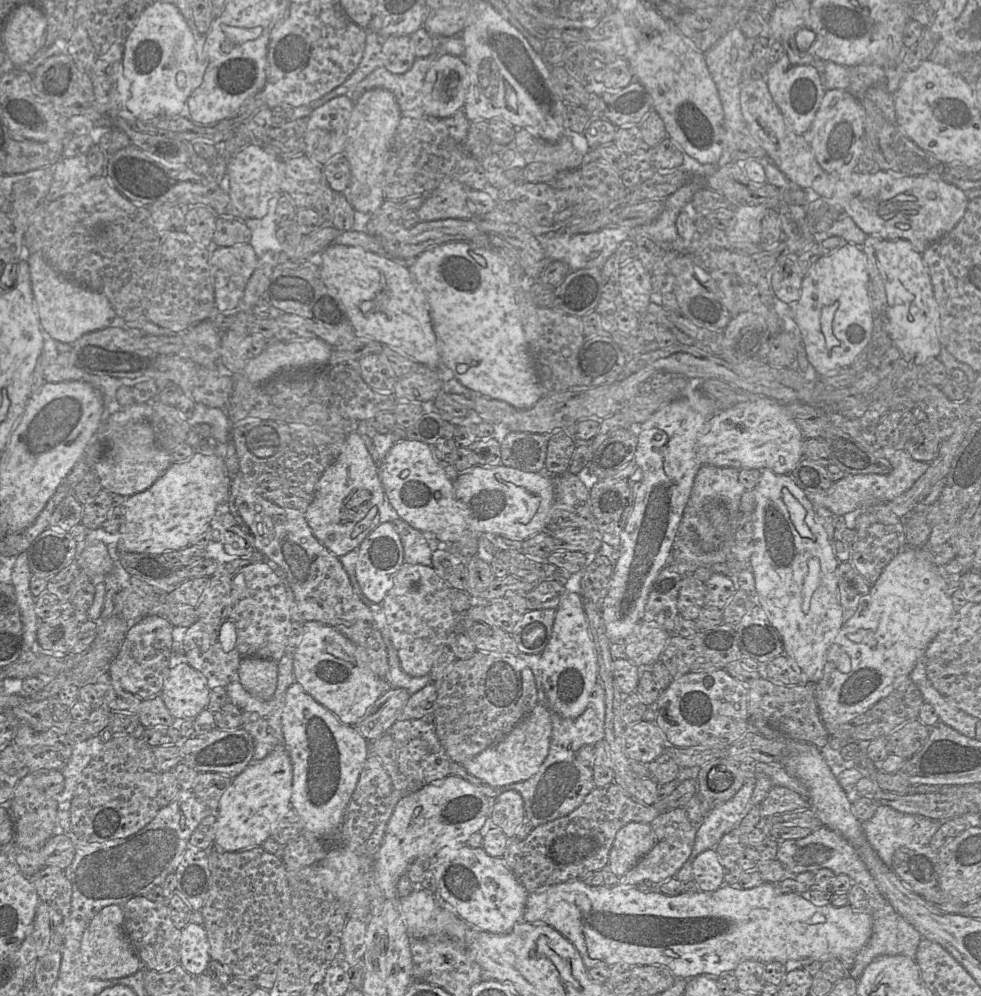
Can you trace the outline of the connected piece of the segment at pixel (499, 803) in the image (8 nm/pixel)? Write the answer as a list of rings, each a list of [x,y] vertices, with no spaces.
[[[503,791],[492,801],[489,820],[509,839],[515,836],[524,818],[523,798],[517,791]]]

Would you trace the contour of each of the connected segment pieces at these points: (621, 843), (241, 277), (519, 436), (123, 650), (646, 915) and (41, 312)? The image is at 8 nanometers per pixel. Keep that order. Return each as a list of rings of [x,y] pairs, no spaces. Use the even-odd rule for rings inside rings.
[[[629,822],[621,827],[613,840],[608,866],[618,878],[630,870],[654,845],[650,824]]]
[[[248,243],[210,248],[215,305],[220,313],[235,314],[258,259]]]
[[[494,425],[494,432],[496,433],[497,430],[501,433],[498,440],[501,450],[501,464],[524,472],[543,472],[545,470],[547,446],[551,434],[507,432],[505,431],[506,426],[507,425]]]
[[[157,615],[144,617],[131,624],[118,654],[107,668],[110,678],[123,690],[142,700],[160,694],[166,673],[171,666],[173,628],[168,620]]]
[[[572,880],[546,887],[528,893],[522,921],[529,923],[542,923],[548,925],[569,940],[580,954],[582,962],[587,969],[595,966],[612,966],[616,963],[626,963],[630,966],[638,965],[661,965],[667,967],[675,978],[692,979],[699,975],[718,977],[724,972],[732,972],[742,962],[748,960],[768,963],[780,961],[786,963],[789,960],[800,960],[804,958],[814,958],[821,964],[831,958],[839,958],[842,954],[857,954],[869,941],[872,934],[873,918],[869,910],[856,910],[850,904],[842,907],[835,907],[828,903],[825,905],[815,905],[804,899],[800,894],[792,891],[783,893],[774,884],[763,882],[750,889],[739,889],[736,886],[723,884],[715,891],[697,891],[692,893],[680,893],[668,896],[660,892],[644,893],[635,886],[617,884],[612,887],[587,886],[581,880]]]
[[[28,253],[30,280],[41,328],[53,339],[73,344],[85,334],[117,324],[119,319],[107,297],[59,274],[38,253]]]

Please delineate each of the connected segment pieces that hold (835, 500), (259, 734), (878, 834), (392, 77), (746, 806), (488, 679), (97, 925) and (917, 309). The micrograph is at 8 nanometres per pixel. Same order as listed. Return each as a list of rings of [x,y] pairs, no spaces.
[[[884,446],[880,448],[880,454],[892,465],[889,474],[846,474],[826,491],[808,494],[809,499],[814,506],[826,507],[836,516],[844,516],[854,510],[867,510],[871,506],[891,501],[907,491],[929,467],[929,463],[913,459],[902,447]]]
[[[287,649],[277,662],[278,680],[273,697],[270,700],[261,700],[248,692],[238,681],[230,682],[226,687],[230,701],[237,706],[243,716],[242,727],[252,736],[254,742],[253,762],[264,759],[277,746],[283,745],[282,713],[286,700],[286,691],[295,682],[294,678],[294,650]]]
[[[880,804],[869,820],[861,822],[861,828],[867,842],[878,857],[886,866],[891,868],[893,855],[898,848],[917,849],[929,845],[931,838],[939,829],[941,823],[942,821],[937,819],[903,813],[890,806]]]
[[[436,41],[434,53],[427,57],[416,57],[412,67],[407,72],[394,74],[383,66],[379,67],[352,87],[345,95],[355,102],[364,92],[374,88],[382,88],[395,96],[402,116],[416,119],[425,118],[427,115],[423,109],[424,79],[440,54],[441,51],[438,49]]]
[[[755,778],[745,779],[739,791],[728,801],[709,810],[697,825],[691,854],[674,877],[683,882],[692,880],[692,862],[695,857],[716,845],[728,832],[739,826],[751,807],[751,797],[755,787]]]
[[[476,651],[469,659],[456,660],[442,679],[434,683],[437,687],[434,709],[436,734],[446,756],[456,763],[464,762],[502,740],[538,703],[533,672],[520,655]]]
[[[119,905],[105,906],[91,919],[84,930],[80,952],[83,971],[92,978],[103,980],[121,978],[134,974],[139,968],[146,970],[123,931],[123,911]]]
[[[872,235],[861,248],[867,258],[874,318],[887,315],[890,337],[902,357],[917,366],[937,358],[941,348],[939,310],[922,254],[906,239],[883,240]]]

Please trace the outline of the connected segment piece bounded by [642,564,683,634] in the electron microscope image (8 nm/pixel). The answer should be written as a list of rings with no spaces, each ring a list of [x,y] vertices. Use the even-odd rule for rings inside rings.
[[[672,564],[660,571],[649,593],[642,621],[656,622],[674,634],[676,618],[680,616],[677,602],[682,579]]]

